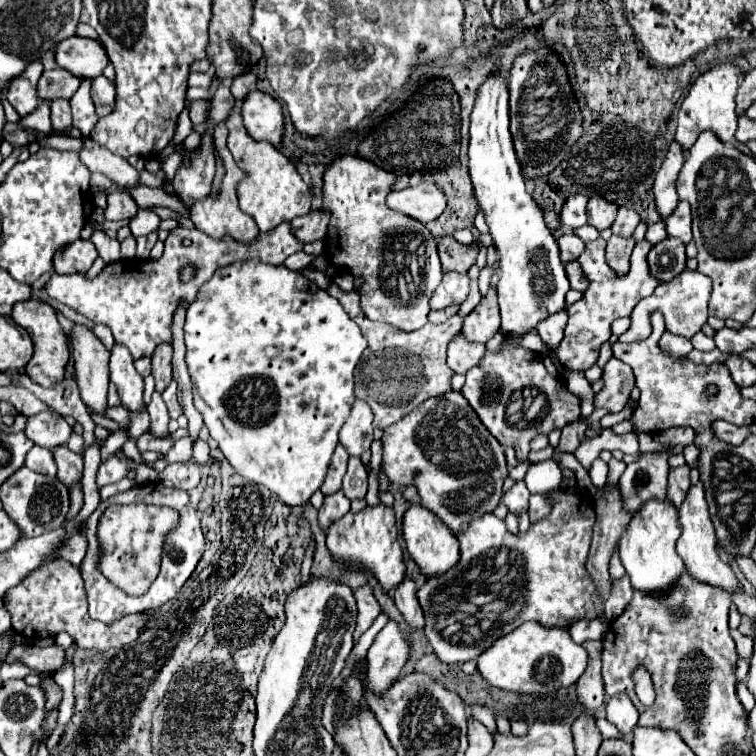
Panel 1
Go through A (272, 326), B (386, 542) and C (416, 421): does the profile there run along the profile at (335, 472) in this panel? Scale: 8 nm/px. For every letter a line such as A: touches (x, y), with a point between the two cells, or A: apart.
A: touches (328, 465)
B: apart
C: apart

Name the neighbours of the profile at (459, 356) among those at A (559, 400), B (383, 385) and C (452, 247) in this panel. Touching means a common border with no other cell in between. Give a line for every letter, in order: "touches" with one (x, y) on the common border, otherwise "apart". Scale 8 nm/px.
A: touches (478, 363)
B: touches (446, 353)
C: apart

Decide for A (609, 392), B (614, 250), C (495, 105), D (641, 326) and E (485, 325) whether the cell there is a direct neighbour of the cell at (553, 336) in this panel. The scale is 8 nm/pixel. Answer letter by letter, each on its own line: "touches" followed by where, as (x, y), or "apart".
A: apart
B: apart
C: touches (548, 316)
D: apart
E: apart

